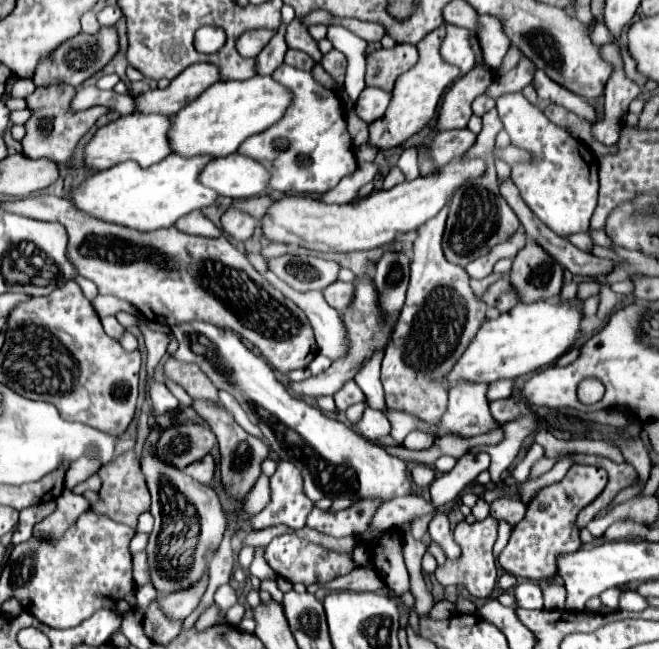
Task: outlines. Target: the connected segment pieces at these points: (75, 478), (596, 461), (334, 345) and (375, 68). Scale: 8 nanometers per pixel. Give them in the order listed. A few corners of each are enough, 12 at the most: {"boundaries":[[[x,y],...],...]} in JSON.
{"boundaries":[[[78,458],[66,470],[64,486],[82,484],[100,468],[96,458]],[[568,454],[608,472],[602,494],[578,514],[584,528],[608,508],[622,488],[638,476],[630,464],[616,464],[602,456]],[[262,276],[306,314],[316,344],[336,360],[346,352],[340,314],[322,292],[294,290]],[[396,44],[366,56],[366,86],[392,90],[418,62],[418,48]]]}

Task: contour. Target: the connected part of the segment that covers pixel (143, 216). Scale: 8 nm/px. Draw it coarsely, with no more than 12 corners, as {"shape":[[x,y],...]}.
{"shape":[[214,156],[132,160],[74,188],[94,218],[146,232],[216,202]]}

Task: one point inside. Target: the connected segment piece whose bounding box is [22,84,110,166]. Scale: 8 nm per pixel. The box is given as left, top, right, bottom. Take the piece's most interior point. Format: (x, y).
(52, 132)

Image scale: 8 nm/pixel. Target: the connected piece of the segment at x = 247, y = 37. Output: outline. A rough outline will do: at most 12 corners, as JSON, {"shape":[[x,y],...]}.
{"shape":[[274,30],[244,32],[236,44],[242,56],[258,56]]}

